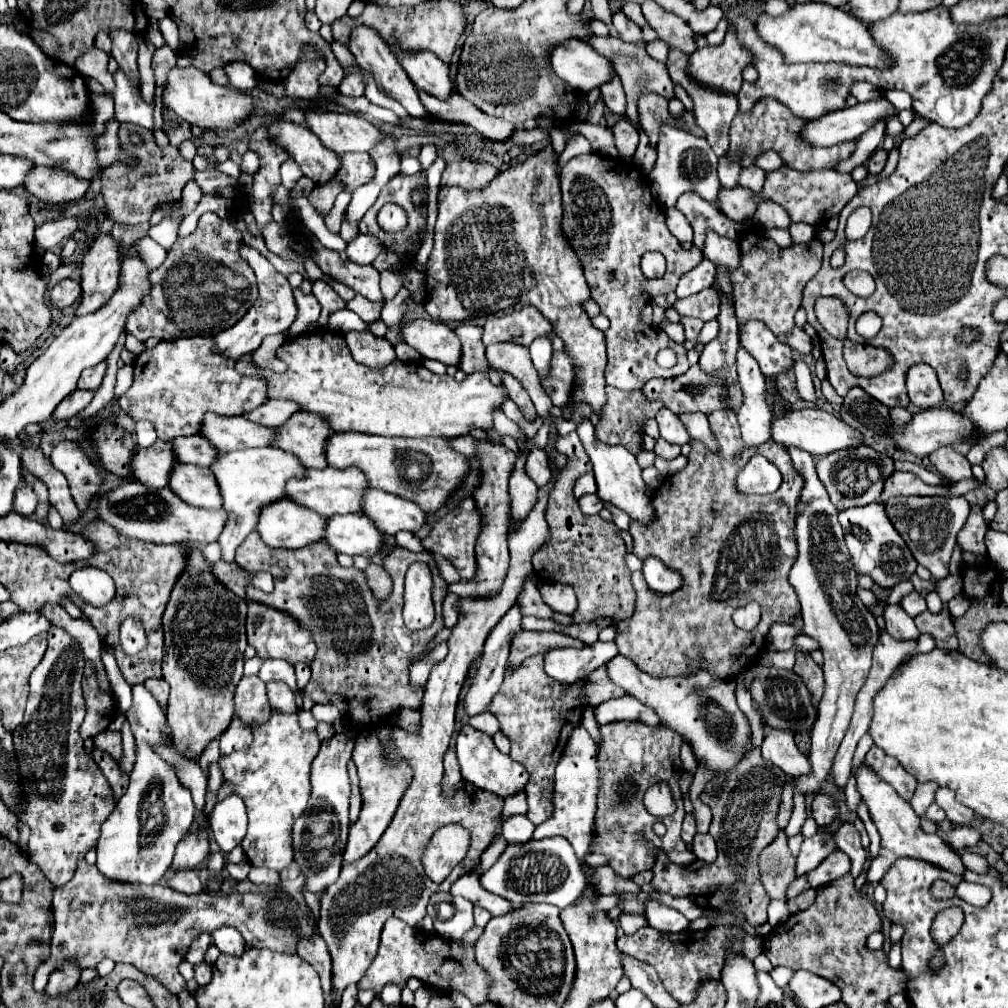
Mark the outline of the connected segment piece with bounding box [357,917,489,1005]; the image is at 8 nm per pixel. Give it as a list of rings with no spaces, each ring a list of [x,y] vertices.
[[[391,917],[385,921],[379,951],[365,971],[363,979],[357,983],[357,989],[369,989],[375,995],[381,995],[387,983],[399,985],[403,989],[409,977],[419,978],[423,983],[439,985],[447,991],[461,991],[473,1005],[481,1005],[487,1001],[489,981],[485,977],[485,971],[475,963],[473,947],[463,947],[457,941],[447,941],[435,935],[423,935],[419,931],[413,931],[413,927],[407,927],[407,923],[403,923],[401,919]]]

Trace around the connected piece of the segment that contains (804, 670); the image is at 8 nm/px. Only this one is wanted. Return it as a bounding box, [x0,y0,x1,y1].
[795,651,823,705]

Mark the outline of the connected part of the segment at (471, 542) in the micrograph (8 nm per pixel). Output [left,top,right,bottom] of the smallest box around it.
[421,499,483,579]

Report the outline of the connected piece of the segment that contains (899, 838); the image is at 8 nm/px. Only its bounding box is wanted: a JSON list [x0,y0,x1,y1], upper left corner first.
[855,763,965,885]

